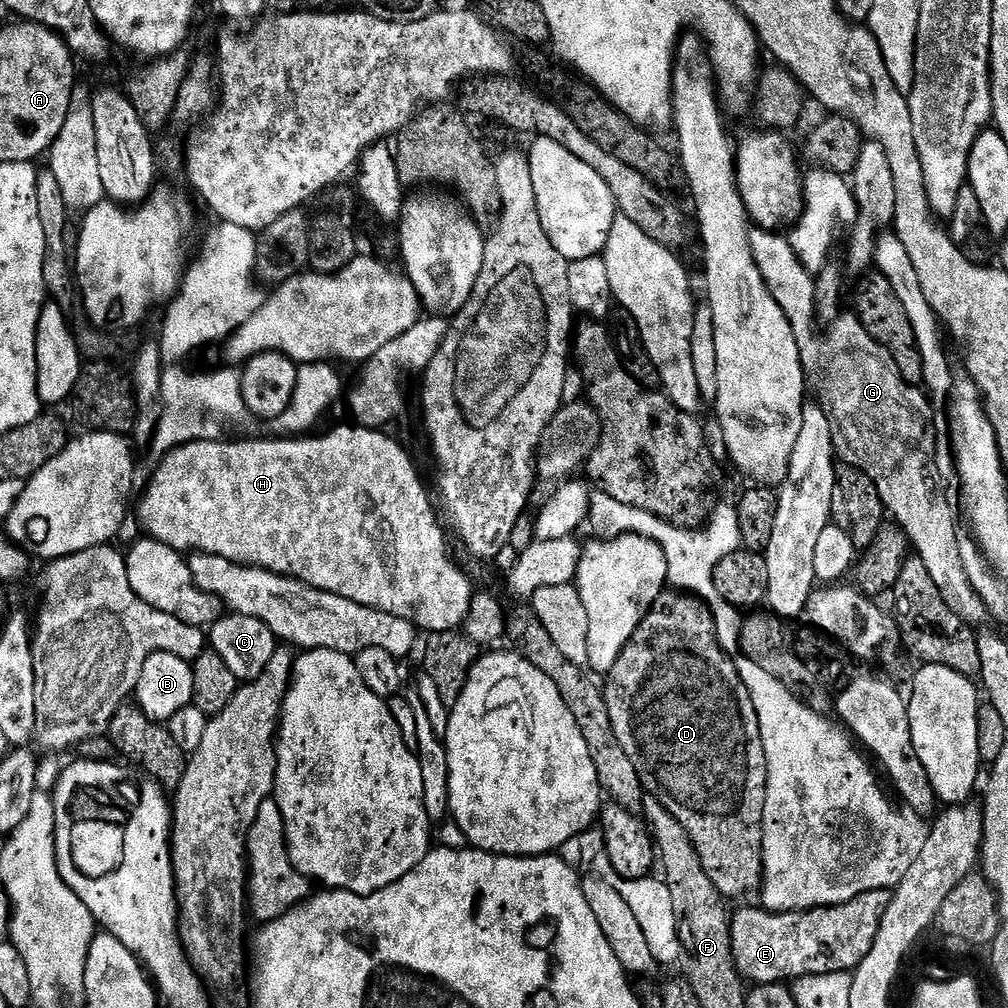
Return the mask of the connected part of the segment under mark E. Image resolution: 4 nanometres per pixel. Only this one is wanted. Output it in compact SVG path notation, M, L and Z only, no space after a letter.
M887 888L882 890L870 890L866 894L858 894L858 898L854 898L850 902L842 902L835 904L829 908L808 908L804 912L770 912L763 906L757 908L744 908L740 913L731 917L732 925L732 953L734 954L734 962L736 969L740 975L744 977L749 985L758 984L783 984L785 982L793 982L792 980L800 980L796 982L804 982L807 976L836 976L839 972L855 973L856 967L863 962L866 954L870 954L870 948L874 946L874 940L878 938L878 930L882 926L882 918L886 914L886 910L892 901L892 892Z

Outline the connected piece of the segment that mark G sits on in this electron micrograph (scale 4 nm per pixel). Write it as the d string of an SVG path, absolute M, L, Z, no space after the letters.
M759 226L753 227L750 232L752 238L752 253L754 254L754 262L758 266L758 270L762 274L762 278L766 282L766 286L770 290L770 294L774 298L774 302L778 302L778 306L782 306L782 314L786 314L786 318L790 322L790 326L794 330L794 342L798 342L798 354L800 361L804 367L804 374L807 383L821 396L822 407L828 414L828 421L832 423L832 445L836 448L836 458L841 465L857 468L862 474L866 474L866 478L870 478L870 482L874 482L874 486L878 490L878 494L882 498L887 515L891 517L895 523L899 524L901 530L907 534L909 540L912 541L912 547L915 555L922 558L922 562L926 562L926 570L930 573L930 578L934 578L934 586L938 586L938 594L942 594L942 602L946 602L946 606L954 614L958 614L958 618L962 618L969 626L977 626L984 620L984 612L986 613L986 605L984 600L974 590L974 586L970 582L970 578L966 578L966 570L962 566L962 556L960 554L960 540L956 536L956 522L952 518L952 510L947 502L940 497L940 488L936 485L938 481L938 473L934 467L934 456L930 451L930 440L928 444L928 404L930 400L927 395L917 385L908 384L902 378L902 370L898 370L898 366L894 362L894 358L890 354L890 350L886 350L874 338L870 338L867 334L860 334L856 344L844 332L836 332L827 340L826 337L820 336L820 332L816 329L818 325L818 313L816 310L816 281L813 273L806 270L806 266L802 266L802 262L798 258L798 254L794 254L794 250L790 246L790 242L783 235L777 234L772 230L765 230Z

